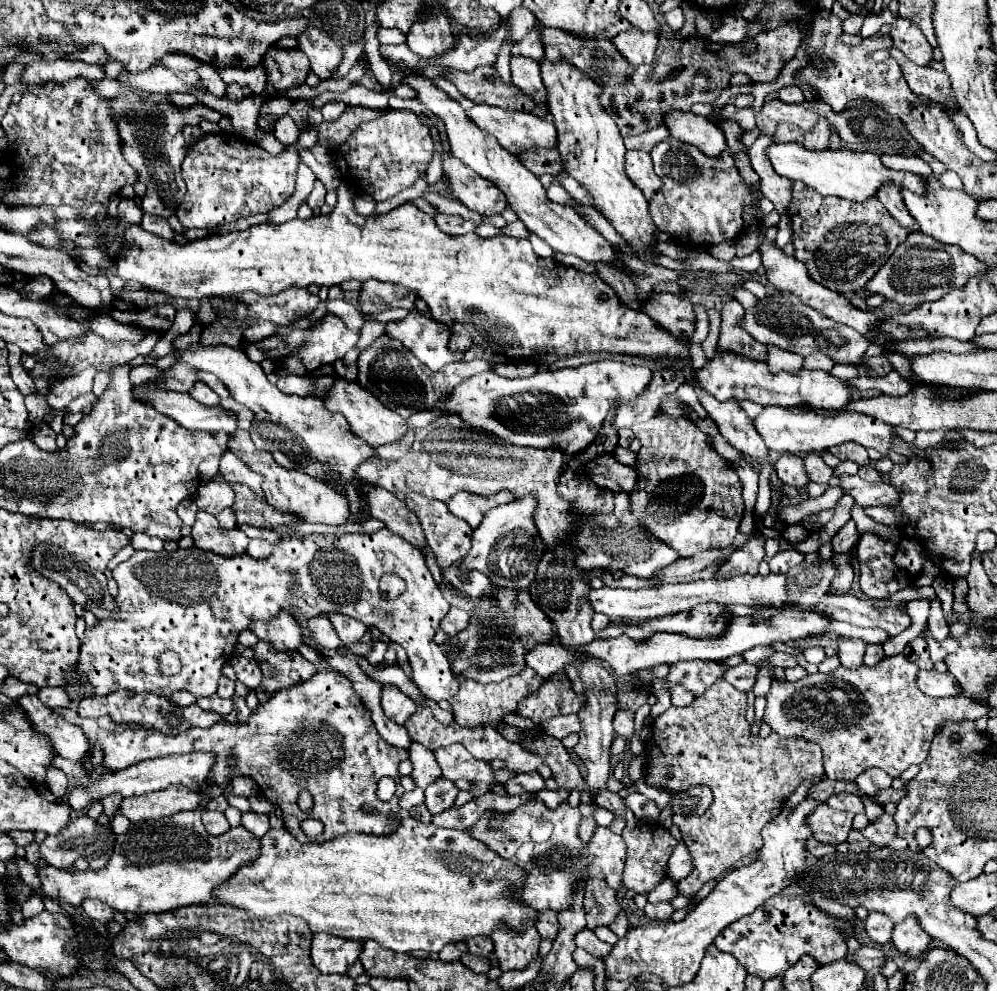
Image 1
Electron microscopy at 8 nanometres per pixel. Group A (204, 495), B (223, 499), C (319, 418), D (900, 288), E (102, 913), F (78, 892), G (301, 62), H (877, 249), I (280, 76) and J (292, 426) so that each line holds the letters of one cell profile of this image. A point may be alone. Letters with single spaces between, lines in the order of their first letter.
A B
C J
D
E
F
G I
H

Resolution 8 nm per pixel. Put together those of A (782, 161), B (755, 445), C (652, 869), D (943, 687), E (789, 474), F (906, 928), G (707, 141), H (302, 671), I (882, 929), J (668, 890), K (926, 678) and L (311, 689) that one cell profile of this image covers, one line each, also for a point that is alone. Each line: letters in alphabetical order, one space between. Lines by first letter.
A
B
C
D K
E
F
G
H
I
J
L

